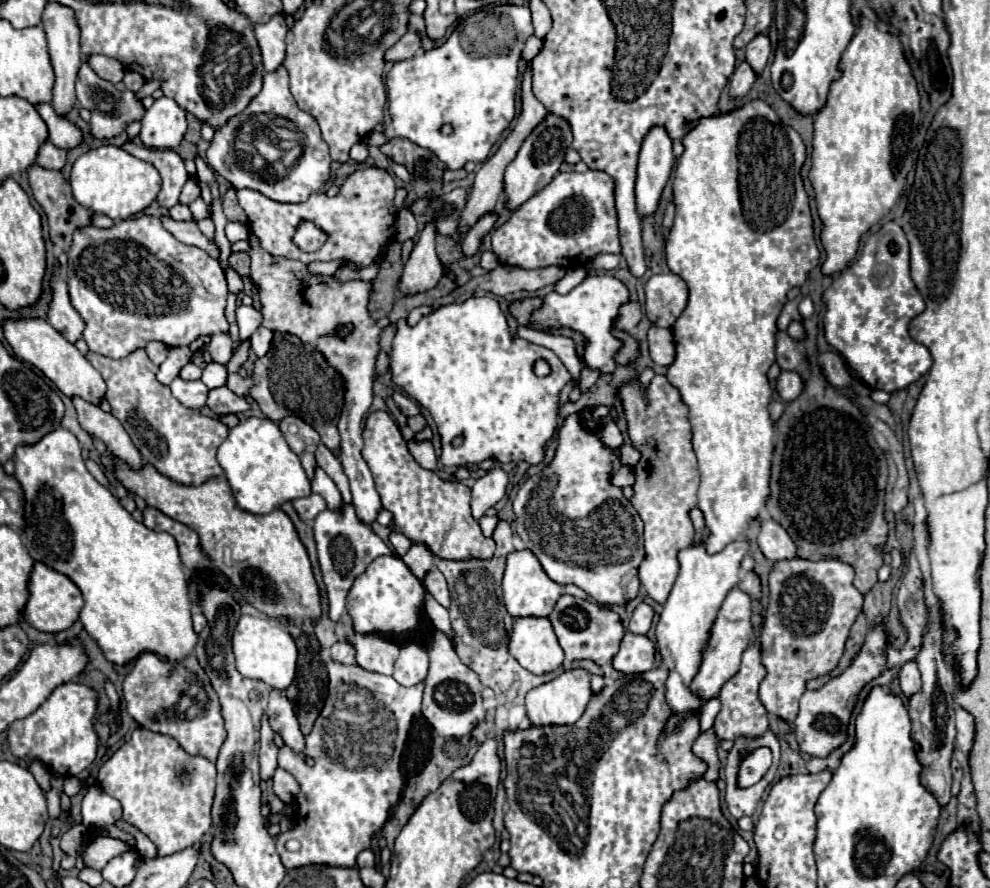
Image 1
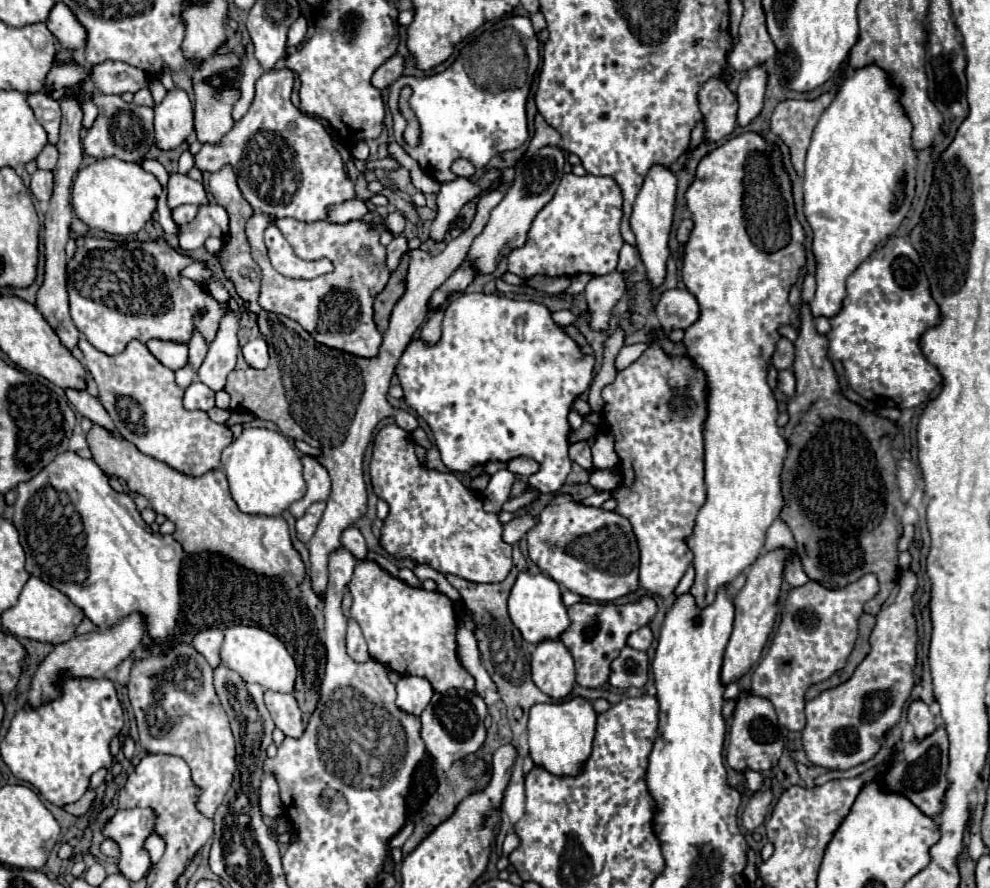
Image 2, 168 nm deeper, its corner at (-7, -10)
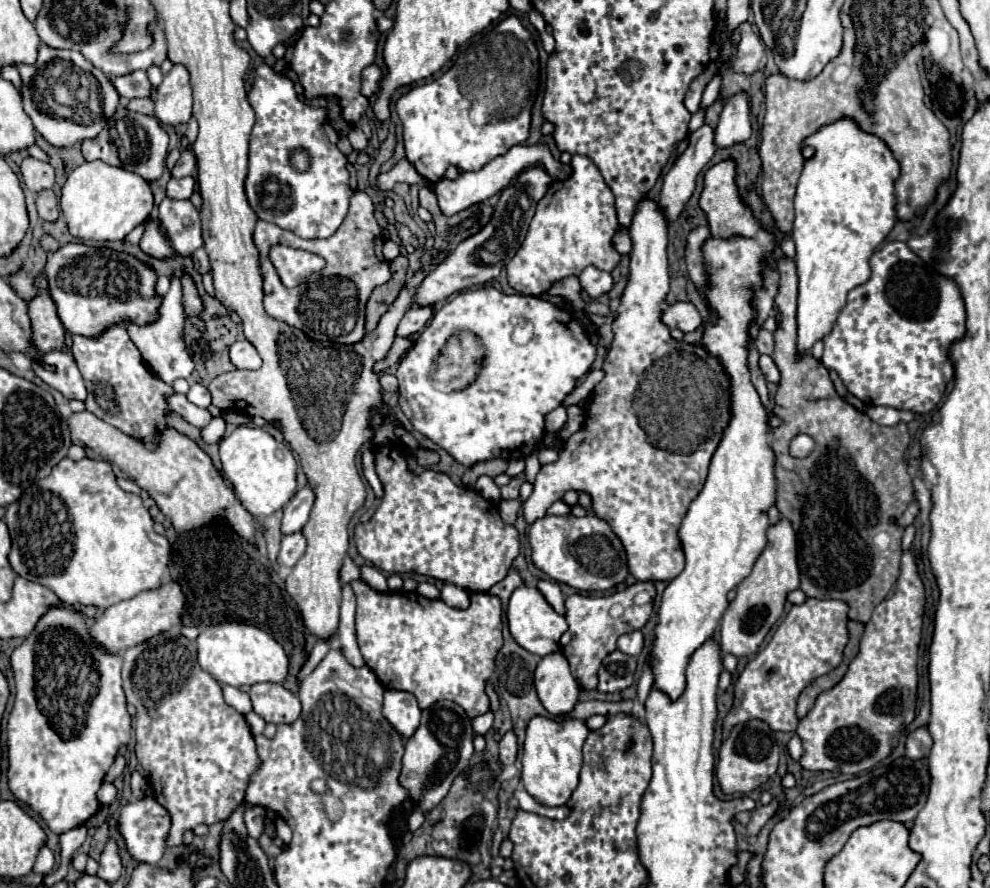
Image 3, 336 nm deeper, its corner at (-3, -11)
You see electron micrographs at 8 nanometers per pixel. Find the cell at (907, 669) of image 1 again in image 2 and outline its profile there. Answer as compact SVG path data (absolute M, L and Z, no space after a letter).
M921 700L911 702L911 706L907 710L907 720L909 720L909 724L913 724L915 740L923 740L923 738L931 736L931 732L935 732L935 728L937 728L937 718L929 712L929 706L923 704Z

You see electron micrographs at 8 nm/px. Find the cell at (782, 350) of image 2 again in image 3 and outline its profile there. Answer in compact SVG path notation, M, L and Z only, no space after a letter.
M761 329L757 339L755 339L755 347L759 353L763 355L773 355L773 349L775 349L775 341L773 341L773 333Z

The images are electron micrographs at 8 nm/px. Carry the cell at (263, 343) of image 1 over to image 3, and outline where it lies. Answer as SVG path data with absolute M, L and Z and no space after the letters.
M235 341L231 345L231 363L237 367L237 369L259 369L261 367L261 357L257 353L257 349L247 341Z

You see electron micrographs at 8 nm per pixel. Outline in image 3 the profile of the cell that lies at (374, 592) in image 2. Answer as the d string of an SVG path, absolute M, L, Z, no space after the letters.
M363 579L351 581L351 589L357 599L357 641L367 667L375 671L385 689L409 691L417 697L419 707L427 709L435 701L451 699L467 713L471 719L489 709L489 697L485 695L485 681L491 677L495 667L495 653L503 645L501 637L501 601L487 593L473 593L471 607L459 611L443 603L441 599L427 599L417 591L375 591Z

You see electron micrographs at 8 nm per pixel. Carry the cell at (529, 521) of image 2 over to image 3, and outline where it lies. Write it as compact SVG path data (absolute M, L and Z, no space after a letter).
M643 197L637 207L635 207L635 215L631 219L631 225L629 225L629 237L631 237L631 243L633 243L633 251L631 251L631 273L629 273L629 281L627 281L627 287L623 291L623 297L621 297L621 305L619 305L619 317L613 321L613 333L615 333L615 339L611 343L611 349L607 353L607 359L603 363L603 369L605 369L605 377L603 381L591 391L589 395L589 405L585 407L585 423L583 427L573 433L565 445L561 447L561 453L559 453L559 461L553 463L553 465L543 465L539 475L537 475L537 481L535 481L535 487L533 487L533 493L531 497L523 503L523 517L525 521L531 525L533 521L541 519L547 511L547 507L561 499L565 495L565 491L569 489L575 489L575 491L585 491L593 497L593 509L595 509L595 515L603 521L607 521L611 525L611 529L615 531L615 535L623 541L623 547L627 551L627 563L629 563L629 573L637 579L637 581L651 581L651 583L657 583L657 581L671 581L675 579L683 567L685 567L685 557L683 557L683 549L681 549L681 541L677 537L677 531L679 531L679 525L687 513L687 507L689 503L699 495L699 491L703 489L703 483L705 483L705 477L707 477L707 467L709 467L709 461L711 461L711 455L713 451L717 449L719 441L721 441L721 435L723 435L723 429L729 421L729 381L727 381L727 375L721 367L721 363L711 357L701 345L689 345L689 343L683 343L683 341L675 341L671 335L669 335L669 329L667 325L663 325L661 321L661 303L665 301L665 295L669 293L669 265L667 265L667 217L661 209L661 205L649 197Z

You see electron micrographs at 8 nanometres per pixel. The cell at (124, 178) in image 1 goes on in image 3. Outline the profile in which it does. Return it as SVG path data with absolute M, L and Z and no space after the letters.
M103 161L83 163L73 169L61 191L61 215L67 221L71 235L79 239L121 241L149 217L151 209L151 185L137 173L107 165Z

